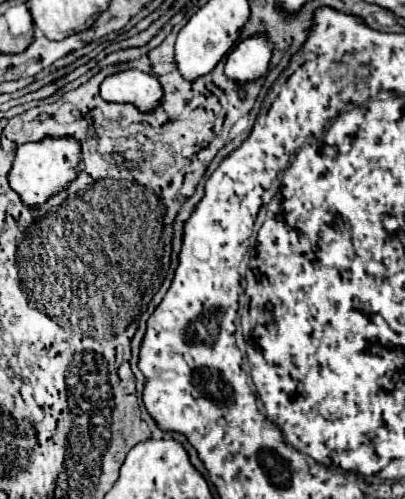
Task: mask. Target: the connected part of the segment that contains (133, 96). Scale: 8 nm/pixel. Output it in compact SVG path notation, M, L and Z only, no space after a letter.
M126 70L108 76L100 86L100 96L112 104L132 104L140 112L150 112L160 106L162 84L152 74L140 70Z

